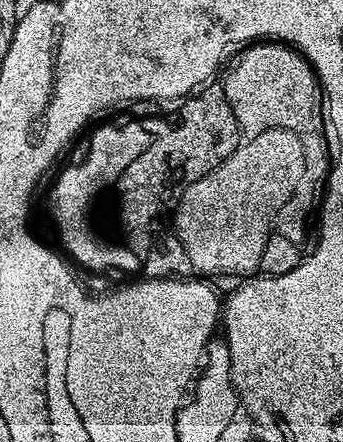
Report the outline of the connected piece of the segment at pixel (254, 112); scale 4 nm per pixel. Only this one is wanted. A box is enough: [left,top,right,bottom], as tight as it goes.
[221,42,327,176]

